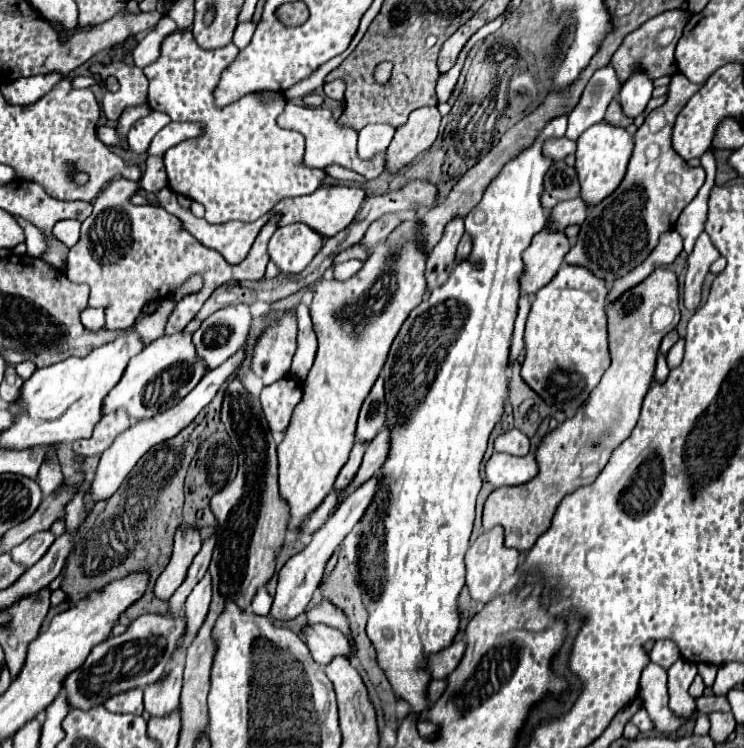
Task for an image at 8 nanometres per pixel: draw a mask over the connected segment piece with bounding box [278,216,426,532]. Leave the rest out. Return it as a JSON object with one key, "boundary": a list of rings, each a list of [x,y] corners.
{"boundary":[[[418,216],[404,220],[380,246],[374,248],[370,258],[364,262],[360,272],[356,272],[352,278],[338,282],[334,278],[322,278],[312,288],[312,326],[318,338],[318,350],[314,366],[304,380],[304,398],[298,404],[292,424],[288,426],[284,440],[278,444],[278,470],[280,470],[280,498],[290,508],[290,522],[288,530],[298,532],[300,522],[320,506],[320,502],[332,492],[334,480],[340,472],[340,468],[346,464],[348,454],[354,446],[354,430],[356,430],[356,418],[360,412],[360,406],[364,398],[368,396],[370,388],[374,386],[392,340],[396,338],[400,326],[408,318],[410,310],[414,310],[426,294],[426,278],[424,278],[424,266],[426,266],[426,254],[416,244],[416,236],[420,230]]]}

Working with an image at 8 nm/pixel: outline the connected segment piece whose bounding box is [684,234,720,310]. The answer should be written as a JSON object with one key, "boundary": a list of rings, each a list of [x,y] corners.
{"boundary":[[[700,234],[692,254],[688,256],[688,270],[684,280],[684,306],[688,310],[696,310],[700,304],[700,292],[704,276],[710,270],[710,264],[720,258],[720,252],[710,242],[708,234]]]}

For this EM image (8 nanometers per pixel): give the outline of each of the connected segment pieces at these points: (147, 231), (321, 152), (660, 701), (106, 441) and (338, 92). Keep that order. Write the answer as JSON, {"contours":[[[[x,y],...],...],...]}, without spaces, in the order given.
{"contours":[[[[159,156],[148,157],[146,172],[138,182],[124,178],[112,180],[96,198],[92,216],[82,222],[80,240],[68,252],[68,278],[90,286],[88,306],[100,306],[106,310],[108,330],[128,330],[140,316],[140,310],[142,314],[156,312],[160,302],[152,300],[166,298],[168,292],[174,292],[192,274],[202,274],[204,286],[198,294],[190,294],[176,303],[164,328],[167,335],[181,332],[218,286],[226,282],[264,278],[266,264],[270,262],[268,238],[276,230],[276,218],[260,230],[246,260],[238,266],[230,266],[222,254],[206,248],[192,234],[188,234],[174,214],[168,214],[164,208],[138,208],[130,202],[138,190],[157,193],[165,186],[166,170]]],[[[288,104],[284,108],[284,112],[278,116],[278,124],[282,128],[290,128],[296,130],[300,134],[304,134],[306,138],[306,154],[304,154],[304,162],[308,166],[328,166],[328,164],[340,164],[344,168],[350,168],[358,174],[362,174],[366,180],[376,178],[382,170],[384,170],[384,152],[374,154],[368,160],[362,160],[356,152],[356,140],[358,140],[358,132],[350,126],[342,126],[338,124],[338,120],[332,116],[330,110],[326,108],[308,108],[308,106],[294,106]]],[[[648,664],[640,676],[638,696],[644,700],[644,708],[654,720],[660,732],[674,732],[686,720],[672,716],[668,708],[668,690],[666,690],[666,670],[658,664]]],[[[116,410],[112,414],[106,414],[98,426],[94,428],[92,436],[86,440],[78,440],[74,442],[74,452],[78,456],[94,456],[94,454],[102,454],[116,438],[116,434],[124,432],[128,426],[132,424],[132,420],[128,418],[126,410]]],[[[332,80],[324,84],[324,94],[334,98],[334,100],[342,100],[344,98],[344,80]]]]}

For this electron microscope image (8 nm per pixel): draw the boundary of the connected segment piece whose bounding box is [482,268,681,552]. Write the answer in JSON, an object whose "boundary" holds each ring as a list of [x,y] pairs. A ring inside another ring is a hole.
{"boundary":[[[656,268],[644,282],[640,282],[636,288],[628,290],[612,306],[608,306],[612,366],[604,372],[600,384],[592,390],[588,402],[578,410],[578,414],[544,436],[536,452],[540,466],[538,476],[520,486],[494,490],[484,504],[484,530],[502,526],[504,546],[516,548],[518,552],[528,552],[536,538],[544,534],[544,530],[548,530],[548,526],[552,524],[552,516],[562,498],[572,494],[572,490],[578,490],[580,486],[592,484],[598,478],[600,470],[608,464],[612,450],[616,450],[616,446],[628,438],[638,422],[642,400],[654,378],[660,340],[680,320],[678,300],[680,290],[676,274],[666,268]],[[660,304],[670,306],[675,317],[664,332],[654,332],[650,316]]]}

